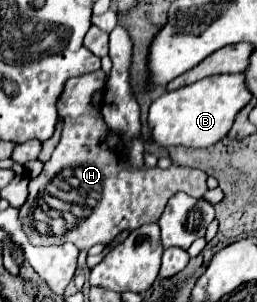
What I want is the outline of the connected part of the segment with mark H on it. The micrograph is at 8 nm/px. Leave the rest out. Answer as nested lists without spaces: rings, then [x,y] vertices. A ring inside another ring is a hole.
[[[98,69],[98,71],[92,71],[92,73],[86,73],[86,75],[80,75],[80,77],[74,77],[68,81],[68,85],[64,85],[64,91],[62,91],[62,97],[58,101],[58,115],[64,119],[64,131],[62,131],[62,139],[60,143],[56,145],[52,157],[44,163],[44,171],[30,181],[30,195],[26,199],[26,203],[22,205],[20,209],[20,223],[22,223],[22,231],[28,235],[30,243],[32,245],[54,245],[54,241],[58,243],[74,243],[80,251],[88,251],[92,245],[96,243],[110,243],[120,231],[132,231],[132,229],[138,229],[140,225],[146,225],[146,223],[156,223],[160,219],[160,215],[164,213],[164,207],[168,203],[168,199],[178,193],[178,191],[184,191],[184,193],[190,193],[192,197],[202,197],[208,187],[206,187],[206,173],[200,171],[200,169],[190,169],[190,167],[178,167],[178,165],[172,165],[170,169],[160,169],[160,167],[132,167],[130,163],[124,163],[118,153],[114,155],[114,151],[110,149],[100,149],[100,139],[104,141],[106,137],[106,125],[104,121],[100,119],[100,113],[94,111],[92,107],[92,95],[102,89],[106,83],[106,75]],[[62,169],[66,169],[66,209],[74,209],[74,225],[70,225],[72,229],[64,235],[64,237],[42,237],[34,225],[32,225],[32,209],[34,209],[34,203],[36,203],[36,197],[38,193],[50,183],[52,177],[56,177]]]

